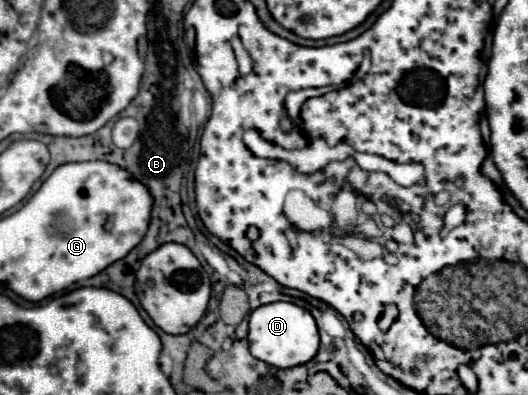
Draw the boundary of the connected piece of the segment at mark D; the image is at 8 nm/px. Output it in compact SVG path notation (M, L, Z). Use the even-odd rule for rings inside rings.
M268 303L250 313L250 329L248 329L250 353L274 367L286 369L308 363L320 345L318 327L310 311L294 305L294 303Z

